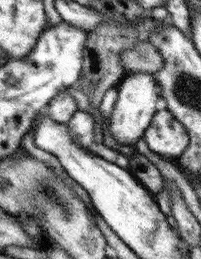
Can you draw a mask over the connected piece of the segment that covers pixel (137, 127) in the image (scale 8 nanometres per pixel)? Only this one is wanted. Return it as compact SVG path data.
M127 73L117 84L117 89L118 100L111 115L105 119L106 128L121 145L135 146L135 143L144 137L155 112L159 109L158 82L151 73Z

